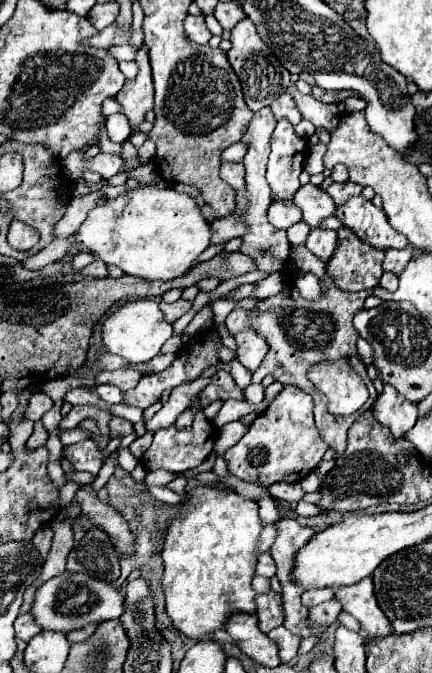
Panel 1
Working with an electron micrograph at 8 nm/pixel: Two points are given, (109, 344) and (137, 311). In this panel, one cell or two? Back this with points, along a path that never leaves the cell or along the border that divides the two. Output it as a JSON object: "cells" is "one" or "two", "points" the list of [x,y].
{"cells":"one","points":[[121,338]]}

